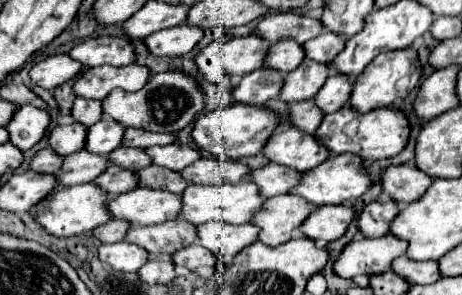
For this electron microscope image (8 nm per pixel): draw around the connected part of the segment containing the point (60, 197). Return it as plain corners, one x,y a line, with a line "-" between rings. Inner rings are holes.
82,183
76,187
56,187
48,199
40,201
34,219
36,223
40,223
50,235
56,237
72,237
72,235
86,235
88,231
96,229
98,225
108,223
112,217
108,215
106,209
106,193
96,187
94,183

